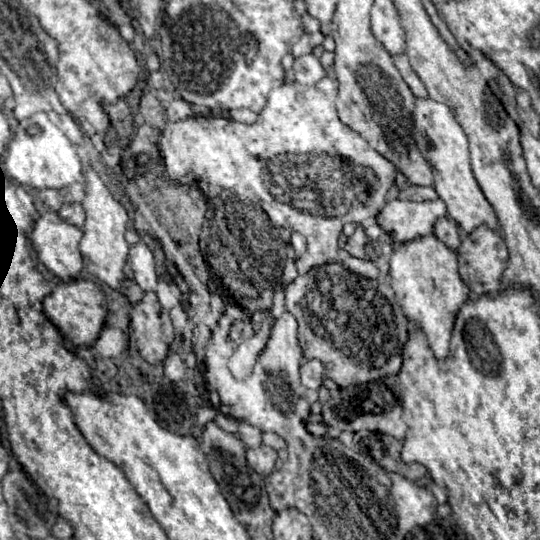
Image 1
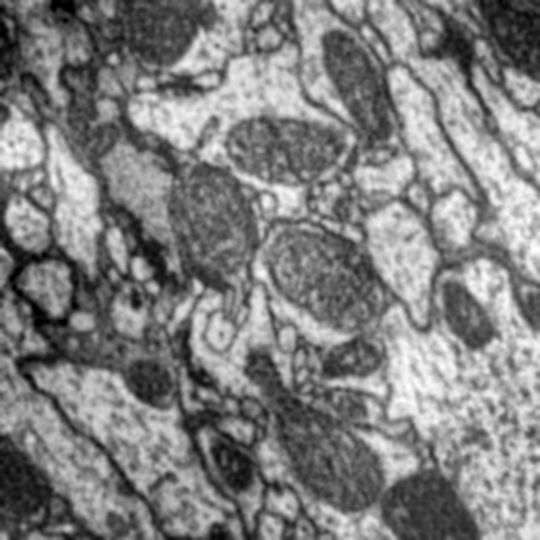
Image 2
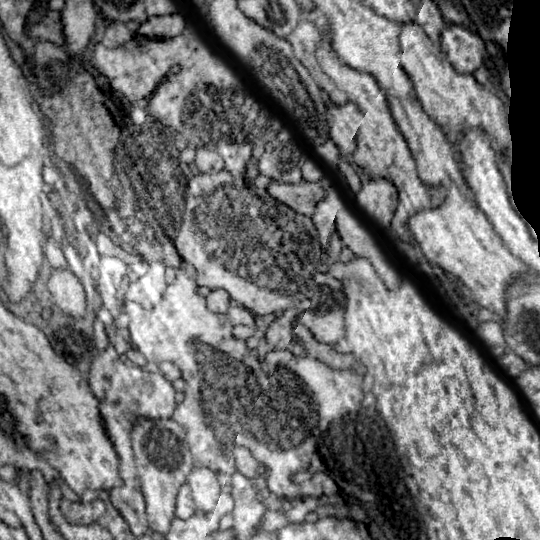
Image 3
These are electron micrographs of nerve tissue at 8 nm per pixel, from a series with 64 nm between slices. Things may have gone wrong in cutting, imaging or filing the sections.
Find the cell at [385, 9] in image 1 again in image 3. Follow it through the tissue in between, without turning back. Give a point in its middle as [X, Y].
[262, 3]

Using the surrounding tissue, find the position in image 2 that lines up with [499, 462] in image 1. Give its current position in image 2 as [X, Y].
[482, 416]

